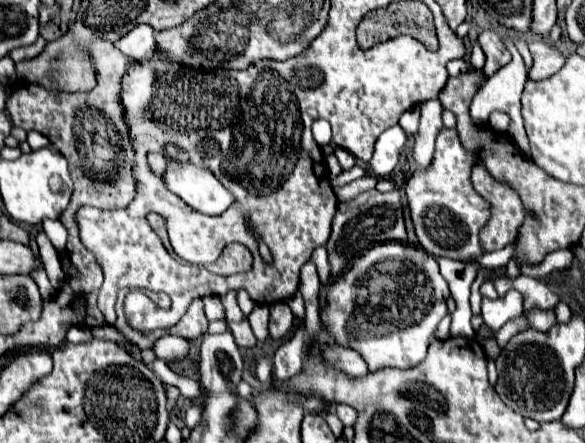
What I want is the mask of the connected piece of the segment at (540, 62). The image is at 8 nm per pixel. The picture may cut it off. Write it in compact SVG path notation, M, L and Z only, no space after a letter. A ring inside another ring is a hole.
M530 32L525 34L525 40L533 58L533 68L531 68L531 74L528 74L533 80L549 78L551 74L563 68L565 56L559 50L540 41L541 38L537 38Z

